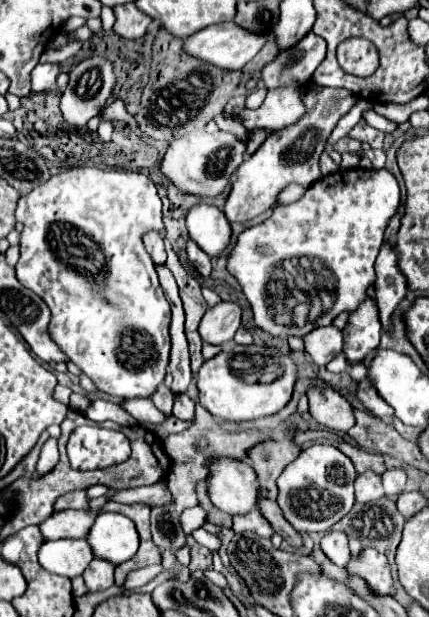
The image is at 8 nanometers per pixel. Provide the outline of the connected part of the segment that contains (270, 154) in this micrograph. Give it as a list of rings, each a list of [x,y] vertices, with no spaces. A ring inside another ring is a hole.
[[[320,87],[320,93],[308,93],[306,89],[300,89],[300,99],[306,107],[304,117],[300,117],[300,121],[294,125],[272,131],[258,147],[258,151],[238,167],[232,193],[224,205],[224,215],[230,223],[246,223],[266,209],[274,207],[276,195],[290,183],[310,187],[314,181],[318,181],[322,177],[318,159],[326,147],[326,139],[330,137],[336,123],[358,103],[358,97],[354,93],[328,87]]]

